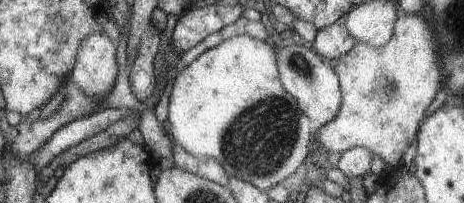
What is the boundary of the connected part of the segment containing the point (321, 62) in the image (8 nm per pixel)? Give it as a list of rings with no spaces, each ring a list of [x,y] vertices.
[[[292,43],[290,46],[278,48],[279,77],[286,91],[297,100],[298,106],[305,112],[310,122],[316,126],[324,126],[332,122],[341,110],[341,86],[334,71],[333,61],[322,58],[321,55]]]

